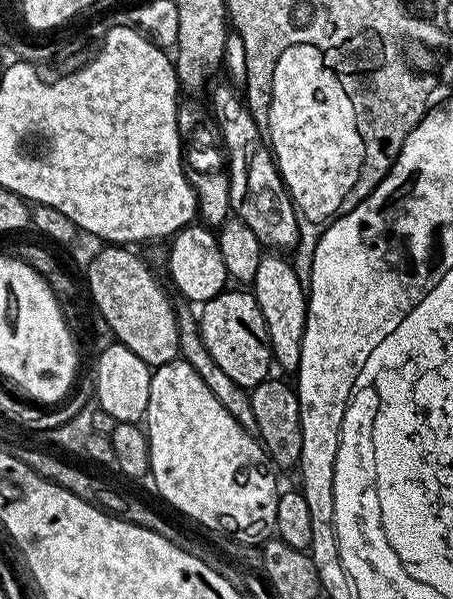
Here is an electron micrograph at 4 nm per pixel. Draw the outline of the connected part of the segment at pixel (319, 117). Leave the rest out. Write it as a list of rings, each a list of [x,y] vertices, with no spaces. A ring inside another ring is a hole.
[[[291,49],[291,52],[282,54],[282,61],[279,61],[277,70],[273,72],[273,91],[265,137],[271,146],[271,152],[275,154],[275,166],[283,177],[283,185],[295,202],[296,210],[306,220],[308,217],[311,221],[326,222],[348,204],[347,196],[354,191],[355,184],[358,181],[360,183],[364,172],[359,165],[359,133],[355,133],[355,121],[351,121],[351,105],[347,105],[343,89],[335,85],[335,77],[331,77],[331,73],[323,68],[323,62],[315,49]]]

